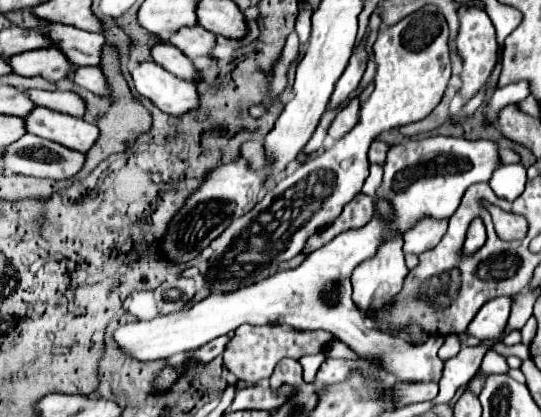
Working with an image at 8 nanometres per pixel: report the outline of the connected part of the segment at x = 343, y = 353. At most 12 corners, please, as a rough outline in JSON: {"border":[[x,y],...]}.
{"border":[[335,341],[329,347],[333,357],[355,357],[345,343]]}

